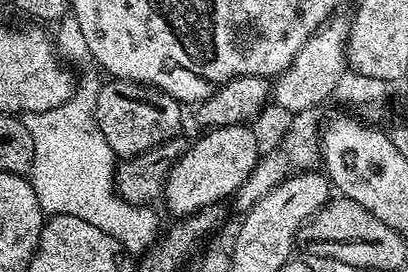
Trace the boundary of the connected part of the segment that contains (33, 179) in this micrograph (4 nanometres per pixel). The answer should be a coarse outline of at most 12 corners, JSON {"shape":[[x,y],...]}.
{"shape":[[81,73],[61,107],[26,118],[44,214],[77,215],[128,253],[160,236],[115,192],[117,158]]}

